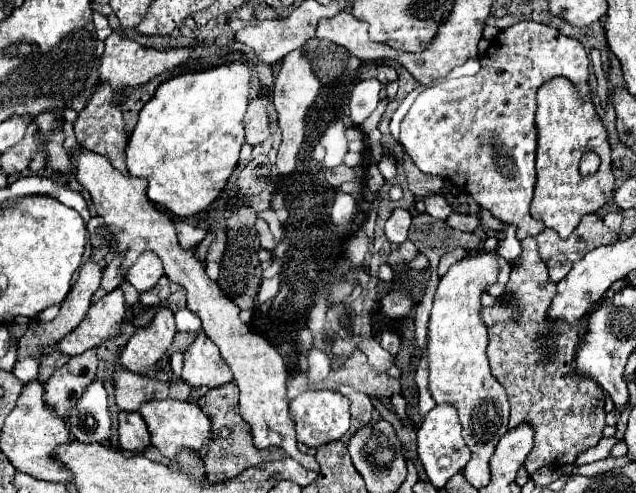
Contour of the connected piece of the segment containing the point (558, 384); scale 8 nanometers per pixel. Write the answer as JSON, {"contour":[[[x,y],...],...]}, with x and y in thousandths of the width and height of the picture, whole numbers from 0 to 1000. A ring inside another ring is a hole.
{"contour":[[[830,481],[821,489],[821,521],[824,533],[805,546],[796,594],[783,606],[783,615],[777,623],[761,623],[758,627],[758,647],[767,663],[767,728],[770,728],[770,744],[777,765],[792,781],[799,809],[802,809],[802,866],[811,866],[814,858],[833,858],[843,874],[843,890],[840,890],[840,907],[833,915],[833,923],[827,927],[827,955],[836,963],[840,955],[846,955],[855,943],[893,943],[903,939],[906,927],[921,915],[925,907],[934,907],[943,890],[947,890],[947,870],[950,870],[950,793],[947,785],[940,785],[940,777],[934,777],[931,769],[915,769],[915,761],[909,761],[903,753],[903,712],[912,696],[912,680],[909,680],[909,663],[912,655],[893,663],[890,655],[868,655],[862,647],[862,623],[868,602],[874,598],[874,578],[862,566],[862,546],[855,542],[849,517],[846,517],[846,501],[843,501],[843,485]],[[802,606],[814,606],[818,619],[818,639],[808,643],[805,623],[796,619]]]}

